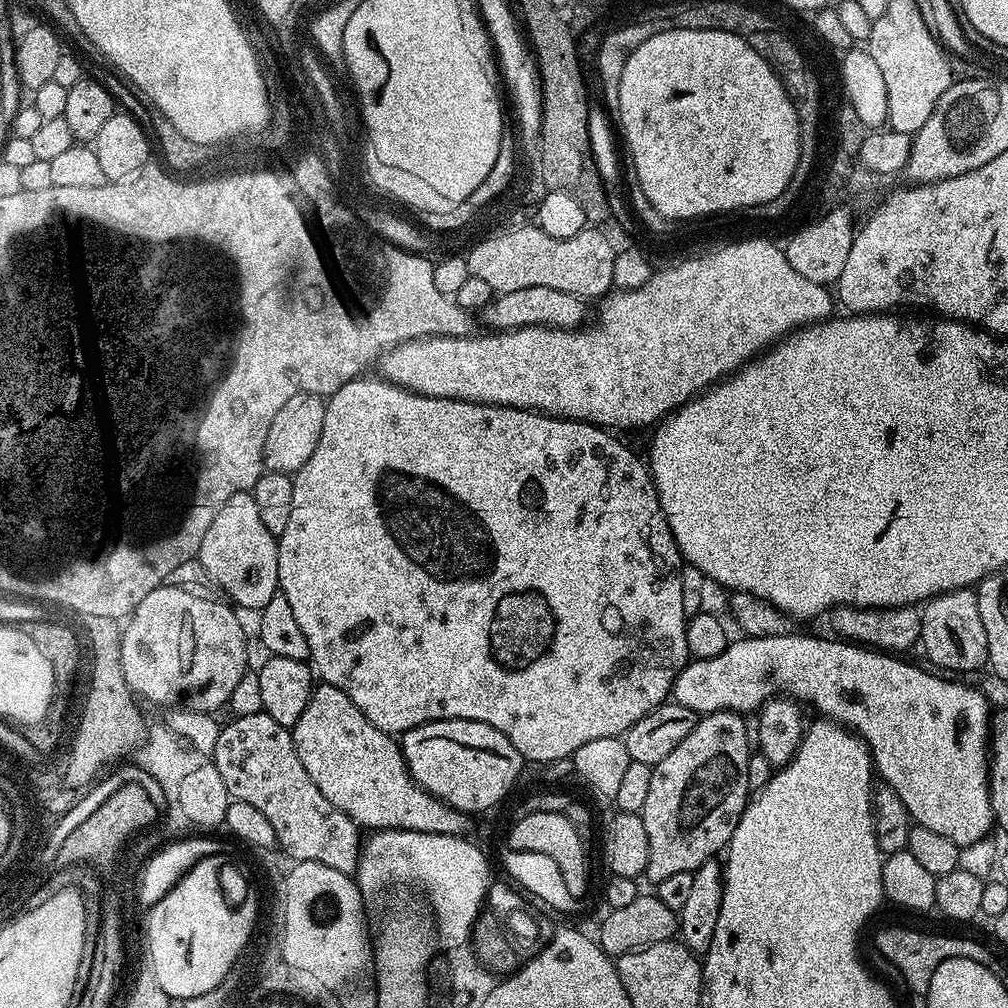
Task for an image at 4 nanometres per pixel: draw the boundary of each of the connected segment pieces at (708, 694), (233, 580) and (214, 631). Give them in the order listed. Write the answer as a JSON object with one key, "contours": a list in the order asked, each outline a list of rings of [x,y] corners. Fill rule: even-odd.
{"contours":[[[[785,634],[774,637],[754,637],[745,635],[742,640],[733,639],[722,654],[714,654],[714,658],[705,660],[693,659],[678,674],[678,678],[672,684],[671,699],[675,703],[686,706],[694,710],[697,714],[707,714],[709,712],[739,712],[741,714],[755,713],[761,708],[766,701],[774,700],[778,696],[787,696],[803,702],[805,705],[813,704],[821,713],[821,717],[834,720],[838,724],[843,724],[850,732],[861,736],[868,743],[868,749],[872,752],[872,763],[874,772],[877,777],[880,776],[885,785],[902,798],[902,806],[906,806],[909,817],[916,824],[926,826],[926,830],[935,830],[938,834],[946,834],[950,842],[959,844],[973,844],[979,840],[985,839],[988,832],[994,828],[994,819],[989,796],[988,770],[990,767],[990,705],[988,700],[983,696],[978,687],[972,687],[961,683],[959,679],[944,681],[936,677],[927,667],[919,668],[916,664],[907,664],[904,658],[896,654],[889,654],[879,650],[873,650],[863,647],[859,644],[851,643],[839,638],[827,640],[824,636],[792,636]]],[[[239,492],[228,498],[216,512],[210,529],[202,538],[202,546],[199,547],[197,558],[213,583],[218,588],[220,586],[238,605],[259,610],[264,608],[266,602],[279,589],[277,546],[277,537],[270,534],[263,525],[251,492]]],[[[161,586],[150,590],[150,594],[138,602],[126,623],[120,642],[122,674],[141,701],[149,700],[152,704],[172,704],[168,706],[183,706],[192,712],[210,713],[215,713],[216,708],[224,708],[229,703],[235,686],[246,671],[244,663],[248,660],[248,648],[244,645],[244,628],[239,618],[226,605],[207,600],[204,594],[197,594],[187,587]]]]}

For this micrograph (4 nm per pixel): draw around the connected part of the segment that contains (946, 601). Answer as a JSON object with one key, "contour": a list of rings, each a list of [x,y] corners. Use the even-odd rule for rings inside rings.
{"contour":[[[972,588],[941,592],[923,605],[920,614],[920,644],[928,655],[929,665],[937,664],[959,674],[985,667],[988,658],[986,626],[982,626],[978,598]]]}

